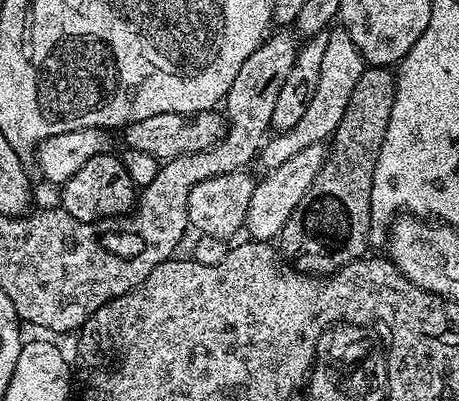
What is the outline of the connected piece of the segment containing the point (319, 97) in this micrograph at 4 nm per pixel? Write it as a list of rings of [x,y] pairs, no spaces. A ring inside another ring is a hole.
[[[332,28],[327,31],[327,36],[326,52],[322,56],[322,76],[318,76],[318,88],[314,92],[314,100],[310,100],[302,120],[298,120],[294,128],[281,131],[272,136],[276,138],[269,137],[265,141],[258,155],[258,162],[264,165],[265,171],[278,168],[278,164],[286,164],[286,160],[302,152],[302,148],[310,148],[319,142],[327,143],[335,134],[346,112],[346,104],[350,104],[350,92],[354,92],[354,84],[358,84],[366,63],[358,52],[354,40],[350,40],[350,32],[342,28]]]

